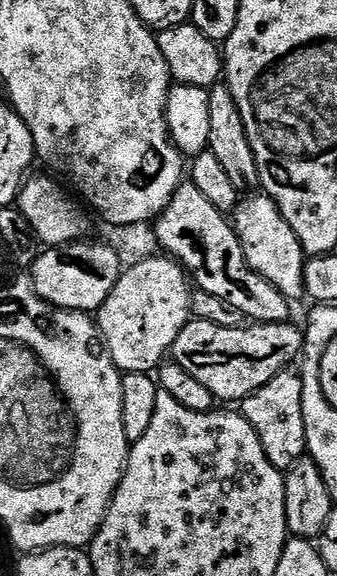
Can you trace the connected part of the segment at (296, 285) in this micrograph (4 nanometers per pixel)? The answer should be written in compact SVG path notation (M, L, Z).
M265 193L247 194L232 212L232 224L252 270L275 286L284 298L289 301L296 301L298 298L301 300L306 294L304 269L308 256L302 250L296 233L292 233L292 225L284 221L273 199Z

